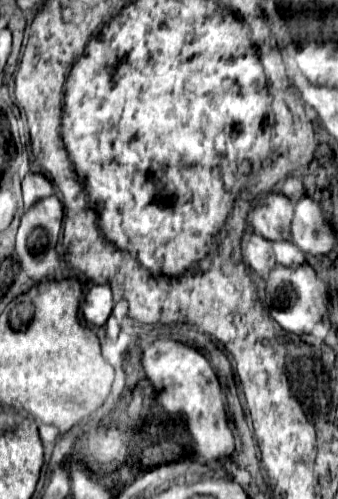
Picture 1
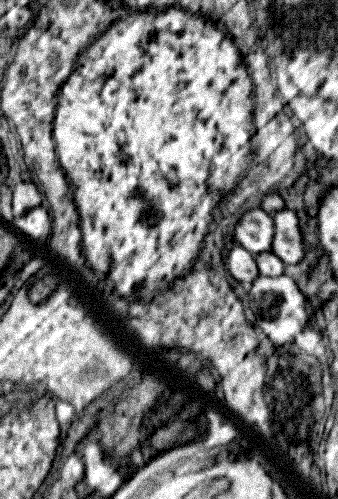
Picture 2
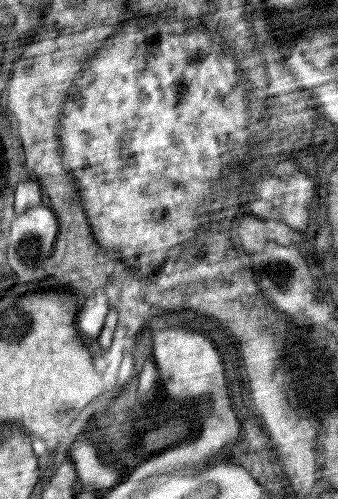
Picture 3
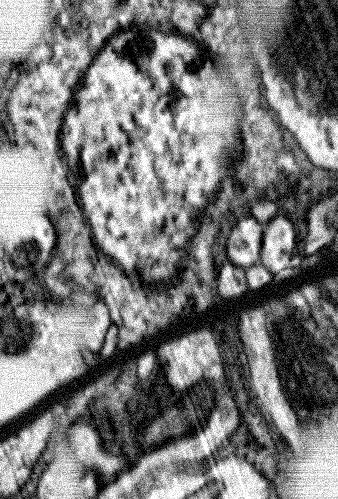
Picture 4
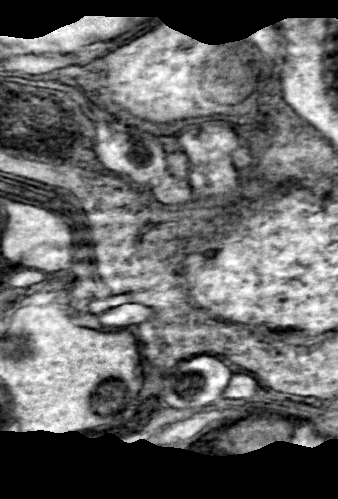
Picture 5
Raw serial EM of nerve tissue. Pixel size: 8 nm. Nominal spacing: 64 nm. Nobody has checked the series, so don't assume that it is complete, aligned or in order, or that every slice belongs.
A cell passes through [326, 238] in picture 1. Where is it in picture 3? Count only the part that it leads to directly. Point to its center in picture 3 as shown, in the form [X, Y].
[298, 191]

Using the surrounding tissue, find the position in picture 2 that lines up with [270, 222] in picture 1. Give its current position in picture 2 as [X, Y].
[258, 237]

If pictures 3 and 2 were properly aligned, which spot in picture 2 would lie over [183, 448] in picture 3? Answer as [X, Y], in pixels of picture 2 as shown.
[190, 445]

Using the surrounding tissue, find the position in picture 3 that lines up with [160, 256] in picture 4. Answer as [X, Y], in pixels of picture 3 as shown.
[160, 240]

